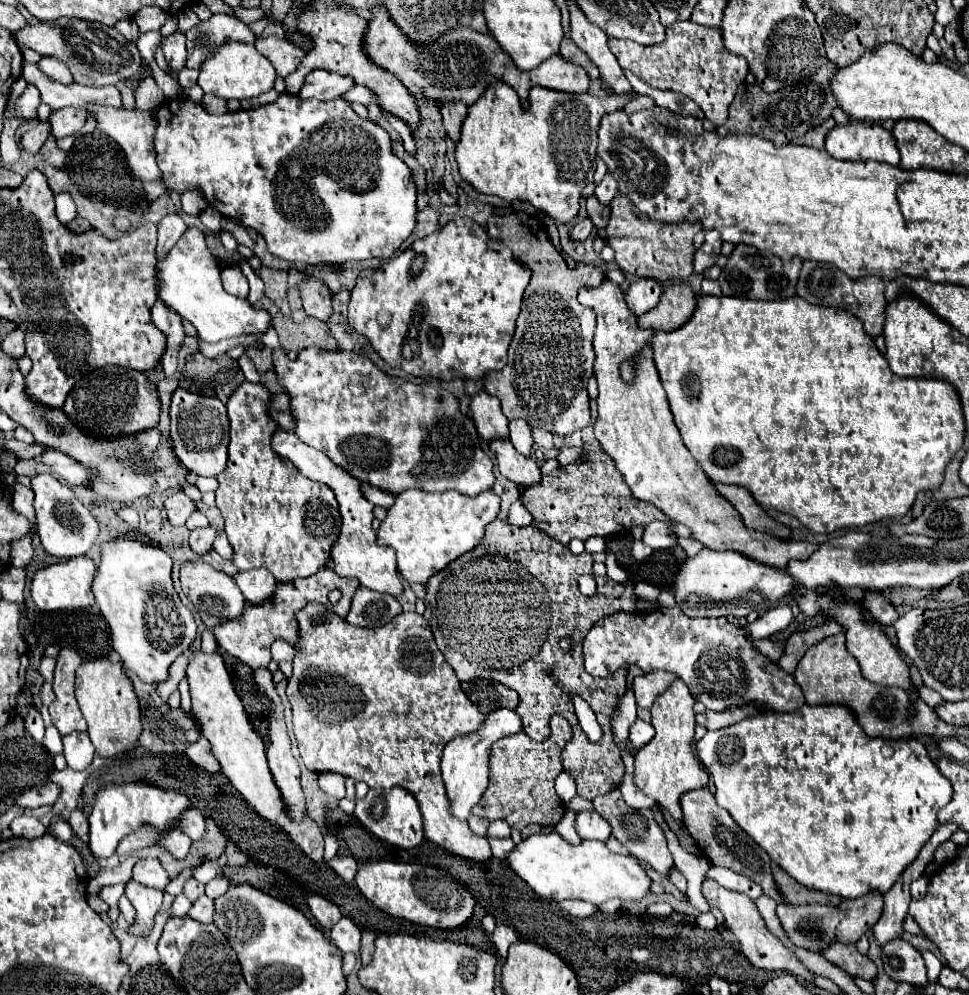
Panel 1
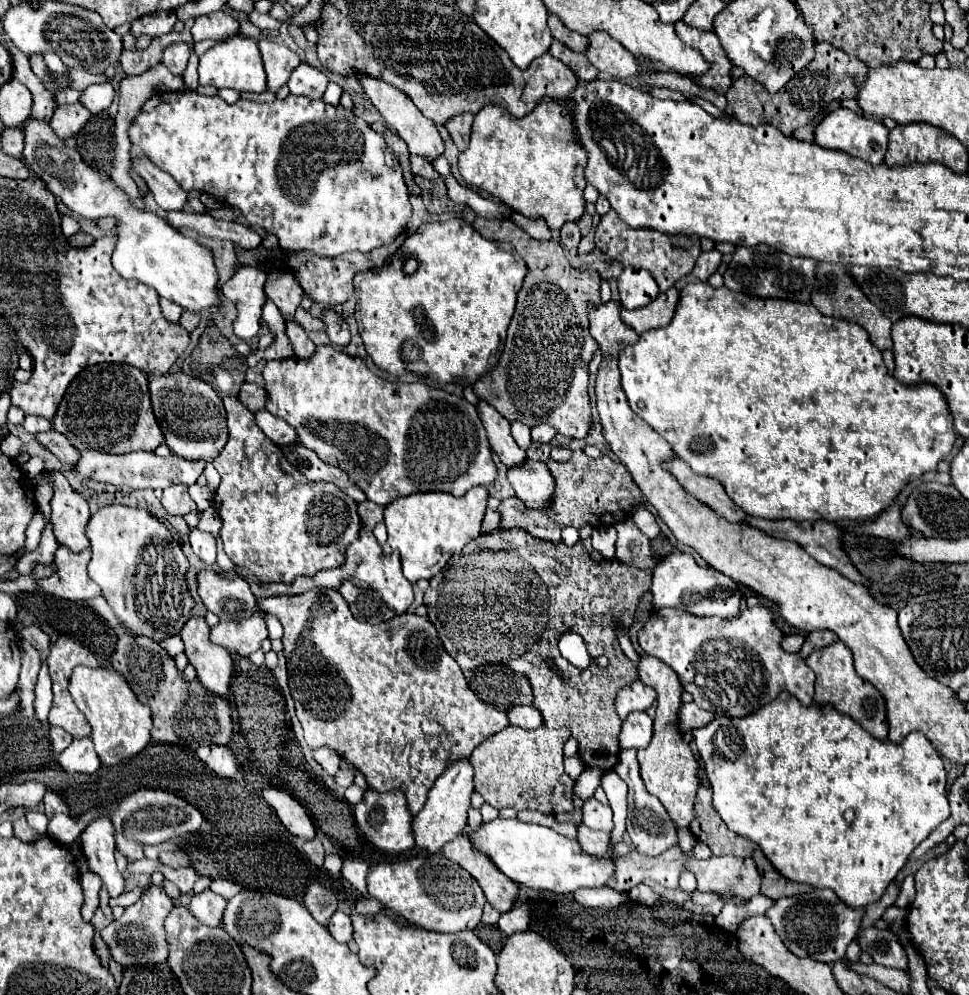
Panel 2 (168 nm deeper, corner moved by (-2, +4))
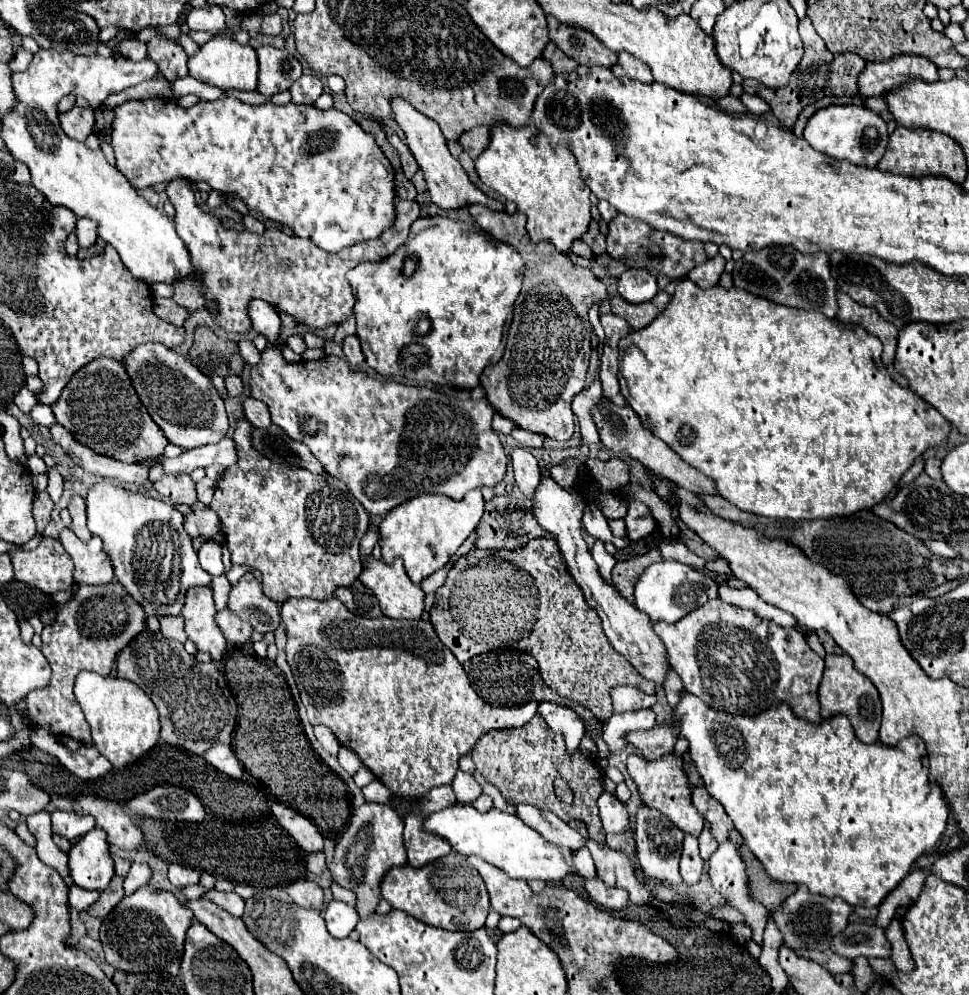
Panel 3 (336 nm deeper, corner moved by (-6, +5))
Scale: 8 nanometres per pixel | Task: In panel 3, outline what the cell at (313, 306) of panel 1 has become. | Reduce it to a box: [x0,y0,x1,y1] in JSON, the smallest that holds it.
[343,336,365,366]

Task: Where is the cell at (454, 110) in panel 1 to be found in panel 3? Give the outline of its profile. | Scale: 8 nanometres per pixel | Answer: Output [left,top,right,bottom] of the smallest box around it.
[459,126,491,160]

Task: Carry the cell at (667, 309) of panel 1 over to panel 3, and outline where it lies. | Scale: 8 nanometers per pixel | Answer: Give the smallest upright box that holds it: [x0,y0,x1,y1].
[611,290,671,330]

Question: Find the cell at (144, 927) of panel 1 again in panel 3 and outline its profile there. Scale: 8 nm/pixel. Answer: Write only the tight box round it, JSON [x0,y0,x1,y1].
[101,886,193,976]

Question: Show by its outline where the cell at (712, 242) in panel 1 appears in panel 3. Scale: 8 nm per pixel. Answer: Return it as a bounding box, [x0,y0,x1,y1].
[687,256,725,290]

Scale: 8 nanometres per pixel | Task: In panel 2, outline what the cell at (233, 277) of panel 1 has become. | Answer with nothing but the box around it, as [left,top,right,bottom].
[223,267,267,339]

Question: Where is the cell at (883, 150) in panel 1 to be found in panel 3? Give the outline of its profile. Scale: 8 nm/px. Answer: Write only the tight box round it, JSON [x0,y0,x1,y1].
[803,104,889,168]

